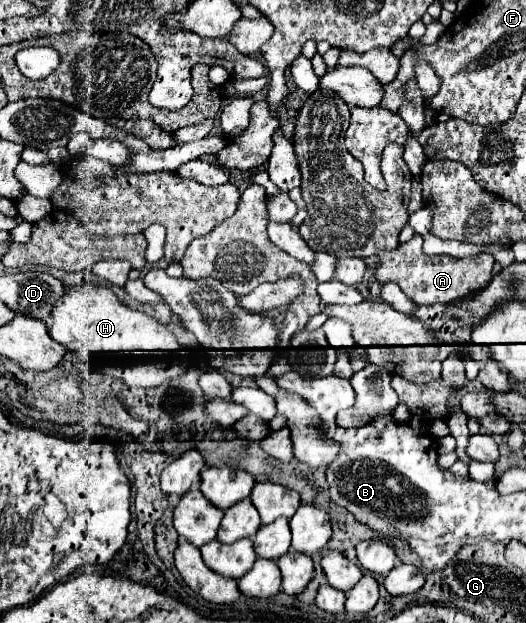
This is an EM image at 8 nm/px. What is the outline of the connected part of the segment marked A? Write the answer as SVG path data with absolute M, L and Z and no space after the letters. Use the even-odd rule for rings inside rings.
M414 234L414 238L402 246L398 246L392 252L380 252L378 254L378 270L376 278L378 284L384 282L396 282L400 290L410 296L416 304L448 304L462 296L468 296L470 292L476 292L478 288L484 288L490 282L492 276L492 264L494 258L490 254L478 254L472 258L452 258L452 256L428 256L422 252L422 236Z

